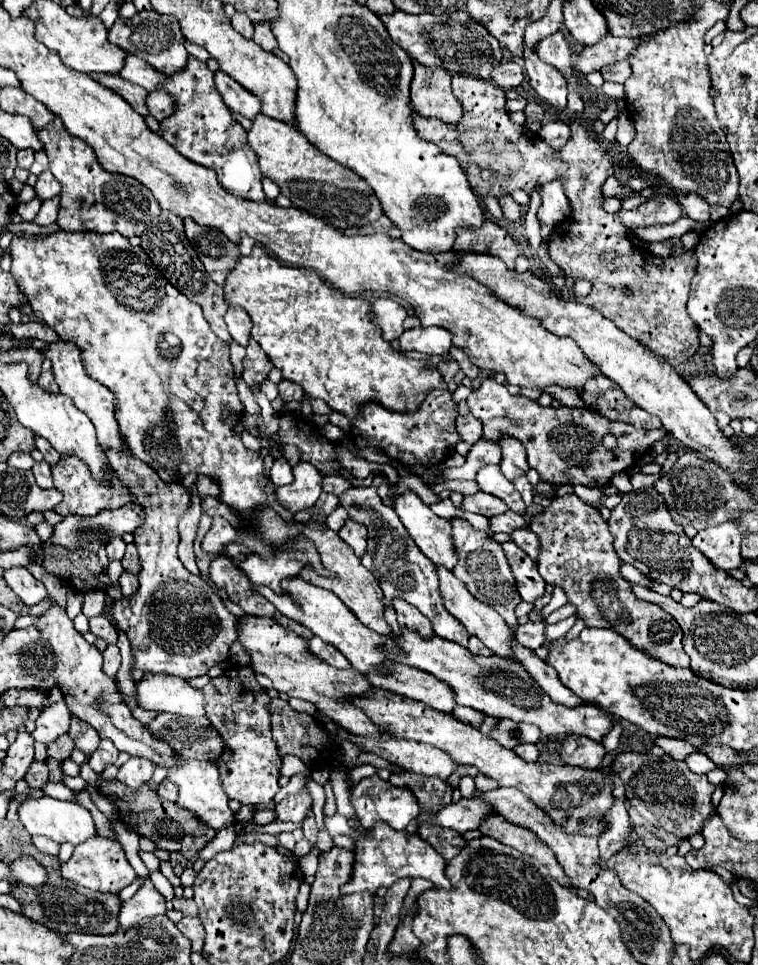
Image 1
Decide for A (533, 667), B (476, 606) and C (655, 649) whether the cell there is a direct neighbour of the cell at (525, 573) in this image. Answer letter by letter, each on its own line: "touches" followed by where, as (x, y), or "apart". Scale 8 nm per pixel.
A: apart
B: apart
C: touches (539, 574)

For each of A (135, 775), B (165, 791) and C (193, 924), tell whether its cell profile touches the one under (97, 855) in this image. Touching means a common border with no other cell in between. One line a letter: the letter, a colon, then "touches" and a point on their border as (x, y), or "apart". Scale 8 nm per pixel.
A: apart
B: apart
C: apart

